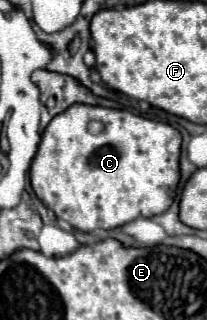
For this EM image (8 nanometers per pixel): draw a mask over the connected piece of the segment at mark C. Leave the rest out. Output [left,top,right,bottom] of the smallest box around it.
[30,103,182,233]

